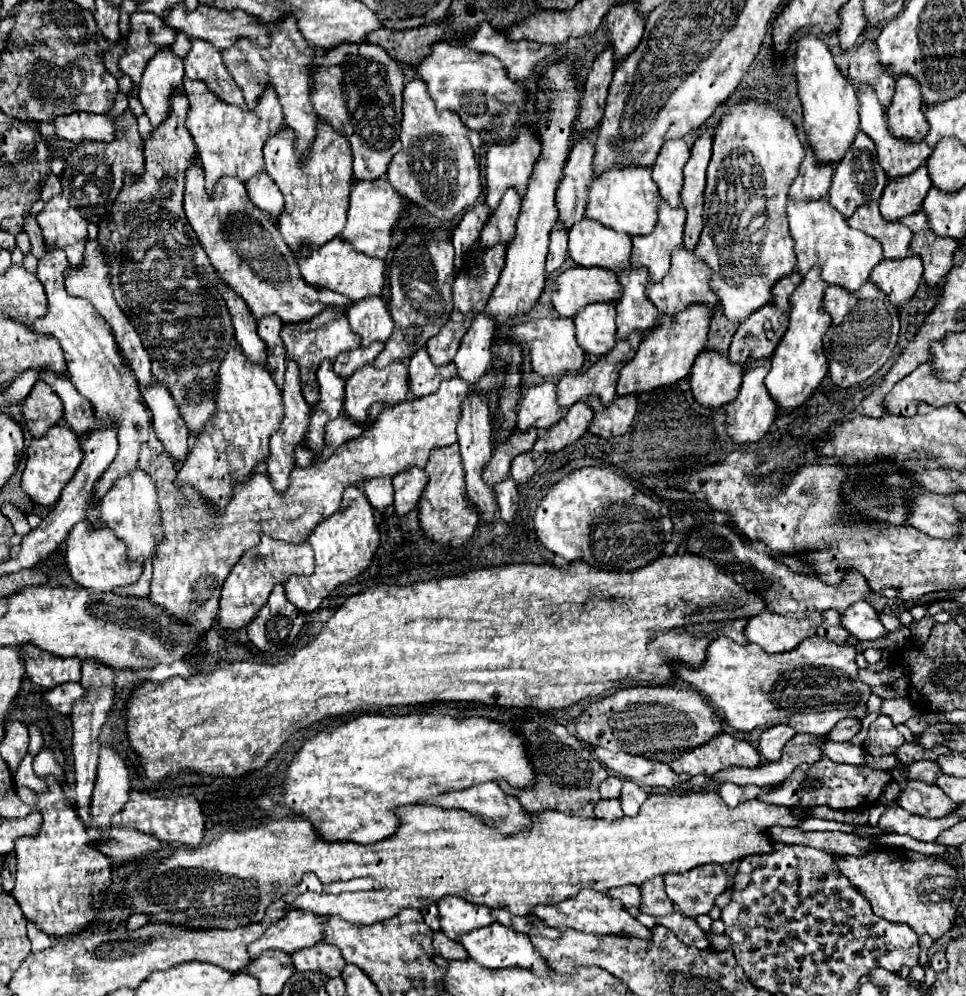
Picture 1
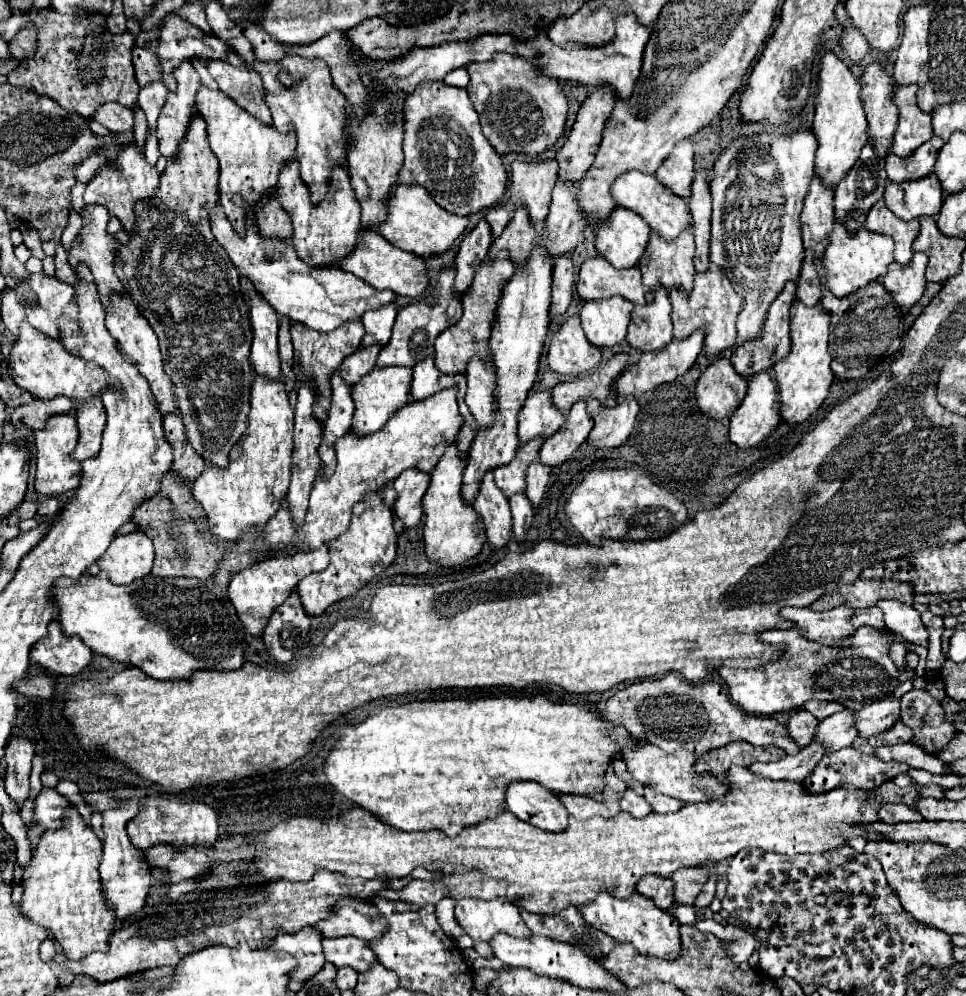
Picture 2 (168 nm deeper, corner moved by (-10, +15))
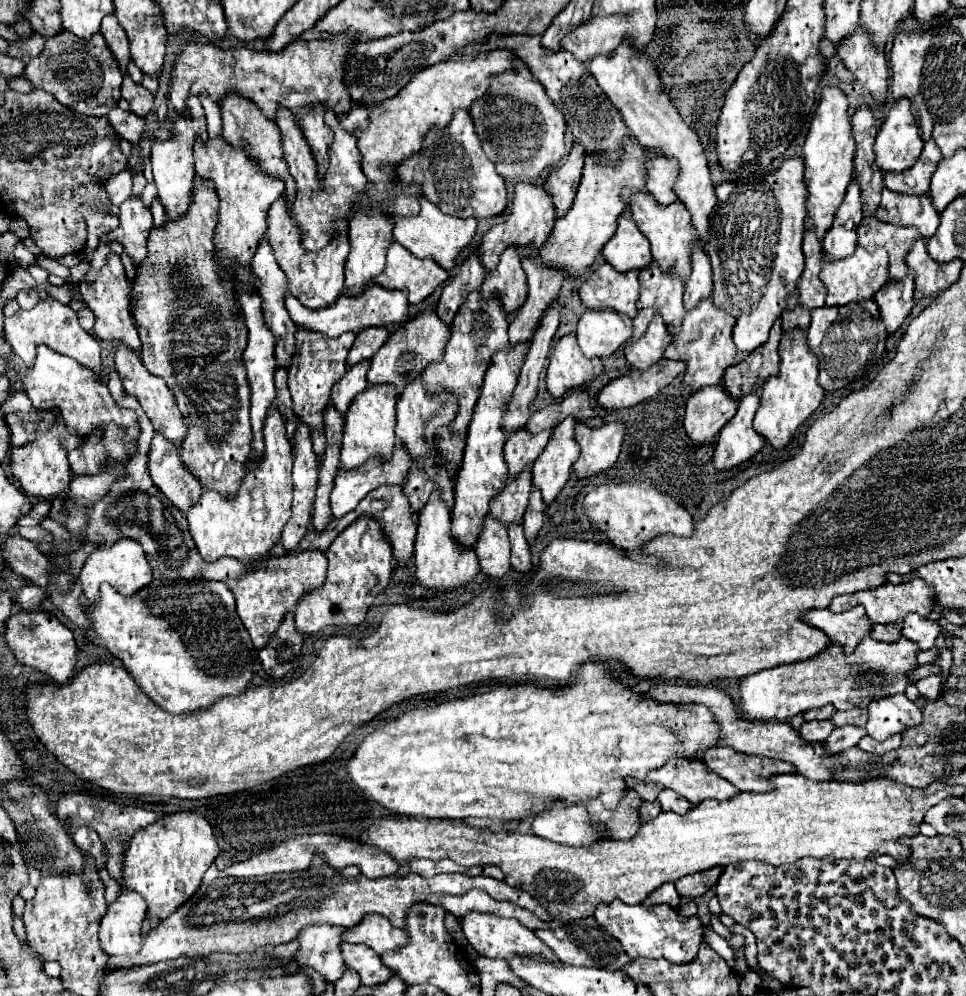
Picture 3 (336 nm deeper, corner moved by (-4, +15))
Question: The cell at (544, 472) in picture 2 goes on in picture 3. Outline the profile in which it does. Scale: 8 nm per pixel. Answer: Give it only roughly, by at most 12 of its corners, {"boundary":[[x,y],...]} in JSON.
{"boundary":[[532,488],[522,526],[528,544],[534,544],[542,528],[540,490]]}

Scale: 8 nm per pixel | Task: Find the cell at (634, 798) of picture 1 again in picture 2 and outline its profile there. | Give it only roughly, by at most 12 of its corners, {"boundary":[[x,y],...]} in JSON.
{"boundary":[[644,786],[644,798],[660,814],[678,812],[684,802]]}

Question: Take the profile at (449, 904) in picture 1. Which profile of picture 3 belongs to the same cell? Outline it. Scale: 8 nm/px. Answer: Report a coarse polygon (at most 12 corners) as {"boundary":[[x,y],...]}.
{"boundary":[[468,912],[462,930],[474,950],[508,960],[542,954],[558,960],[514,918]]}

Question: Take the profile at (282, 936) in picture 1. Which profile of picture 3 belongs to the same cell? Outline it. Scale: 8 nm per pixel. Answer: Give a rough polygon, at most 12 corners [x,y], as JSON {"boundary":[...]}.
{"boundary":[[370,914],[342,940],[366,944],[374,952],[404,946],[408,936],[388,918]]}

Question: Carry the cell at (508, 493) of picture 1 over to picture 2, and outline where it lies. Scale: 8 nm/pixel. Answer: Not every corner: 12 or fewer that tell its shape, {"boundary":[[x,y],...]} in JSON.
{"boundary":[[526,494],[510,500],[514,516],[514,538],[524,542],[534,518]]}

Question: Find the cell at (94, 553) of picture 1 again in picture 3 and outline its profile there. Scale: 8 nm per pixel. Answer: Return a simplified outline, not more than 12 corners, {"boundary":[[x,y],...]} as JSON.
{"boundary":[[136,540],[90,554],[78,580],[94,602],[100,584],[132,594],[152,580]]}

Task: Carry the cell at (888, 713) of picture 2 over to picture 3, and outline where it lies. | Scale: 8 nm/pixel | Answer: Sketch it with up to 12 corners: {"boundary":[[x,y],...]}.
{"boundary":[[904,694],[868,704],[866,732],[886,740],[920,724]]}

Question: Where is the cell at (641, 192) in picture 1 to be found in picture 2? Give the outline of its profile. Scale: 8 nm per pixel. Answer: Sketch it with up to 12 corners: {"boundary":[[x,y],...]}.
{"boundary":[[626,172],[614,182],[618,206],[660,238],[690,228],[686,200],[656,176]]}

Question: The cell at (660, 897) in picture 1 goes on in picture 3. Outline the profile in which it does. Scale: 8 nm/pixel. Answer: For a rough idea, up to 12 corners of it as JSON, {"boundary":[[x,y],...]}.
{"boundary":[[724,868],[688,874],[674,882],[684,898],[702,896]]}

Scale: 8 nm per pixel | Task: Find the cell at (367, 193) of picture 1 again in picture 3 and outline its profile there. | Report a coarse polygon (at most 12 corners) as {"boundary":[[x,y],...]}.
{"boundary":[[420,198],[392,236],[416,258],[450,270],[474,238],[474,218],[442,214]]}

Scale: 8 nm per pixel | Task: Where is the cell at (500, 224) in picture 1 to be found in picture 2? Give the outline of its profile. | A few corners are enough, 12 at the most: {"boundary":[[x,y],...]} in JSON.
{"boundary":[[526,208],[492,242],[486,260],[508,250],[518,268],[530,254],[536,228]]}

